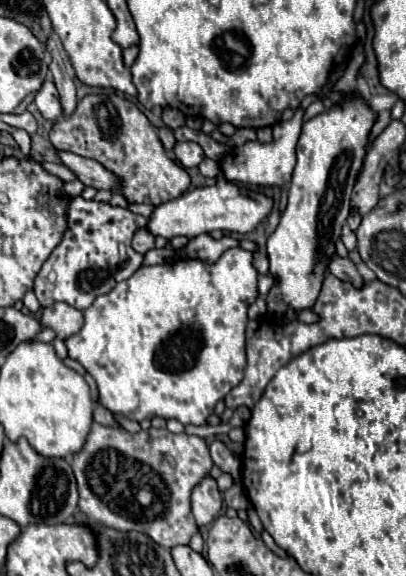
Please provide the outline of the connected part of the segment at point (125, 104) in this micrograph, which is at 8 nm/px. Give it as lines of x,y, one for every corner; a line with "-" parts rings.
116,93
86,95
78,103
74,115
60,117
54,123
50,131
50,143
60,151
72,151
80,157
90,157
114,171
122,181
122,195
130,203
160,205
162,201
180,197
190,185
188,173
166,155
146,115
132,101

